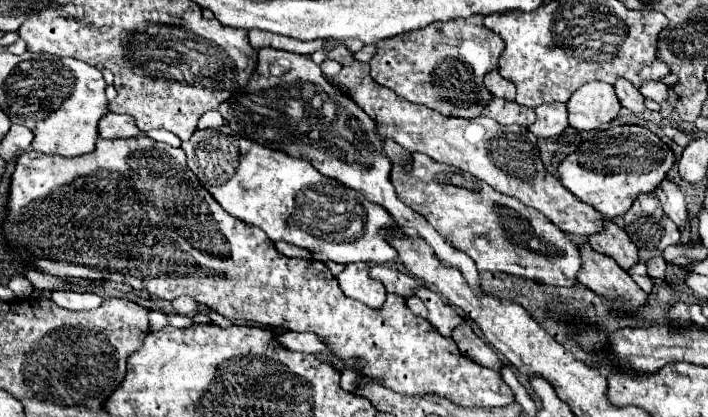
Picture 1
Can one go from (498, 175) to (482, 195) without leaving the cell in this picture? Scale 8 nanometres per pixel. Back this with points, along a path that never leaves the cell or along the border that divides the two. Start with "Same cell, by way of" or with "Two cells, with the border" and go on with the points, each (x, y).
Two cells, with the border (439, 162), (440, 164), (454, 166), (458, 170), (472, 174), (474, 178), (485, 182), (494, 190), (506, 196), (517, 198), (522, 204), (539, 212)

